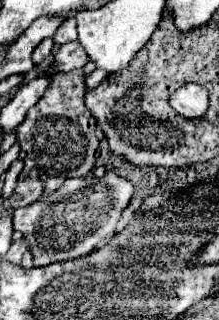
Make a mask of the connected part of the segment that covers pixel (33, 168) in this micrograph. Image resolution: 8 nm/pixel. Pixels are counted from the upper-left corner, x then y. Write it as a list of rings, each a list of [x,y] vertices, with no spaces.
[[[83,69],[81,71],[69,71],[69,73],[53,73],[53,75],[49,75],[49,79],[51,79],[51,83],[49,83],[47,91],[43,93],[43,97],[27,113],[25,121],[17,127],[17,143],[21,145],[21,151],[25,153],[25,157],[23,157],[25,167],[19,175],[19,181],[21,179],[41,179],[41,183],[43,183],[43,195],[41,197],[55,193],[63,185],[63,181],[69,177],[79,177],[79,179],[87,177],[89,171],[95,167],[95,161],[99,157],[97,123],[83,103],[83,97],[85,97],[85,73],[83,73]]]

